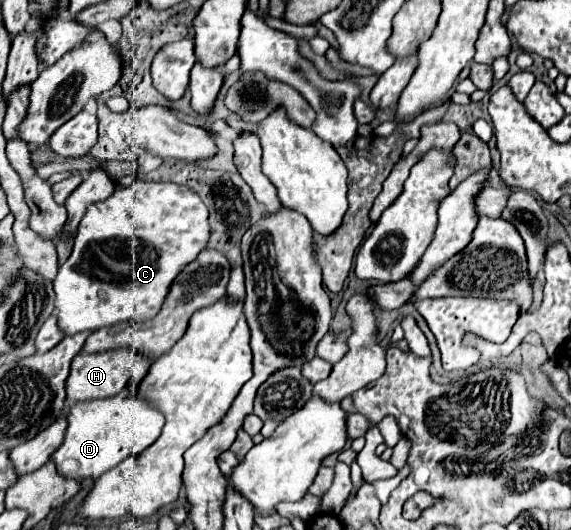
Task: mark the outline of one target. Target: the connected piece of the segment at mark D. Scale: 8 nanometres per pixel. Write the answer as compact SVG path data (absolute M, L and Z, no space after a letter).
M129 387L105 401L85 401L83 405L71 405L65 421L65 439L51 453L51 461L55 463L61 477L75 481L99 479L105 471L117 467L123 459L143 453L149 445L155 443L165 423L163 415L143 399L135 397L135 391Z

